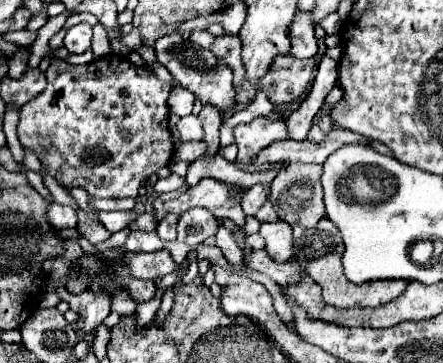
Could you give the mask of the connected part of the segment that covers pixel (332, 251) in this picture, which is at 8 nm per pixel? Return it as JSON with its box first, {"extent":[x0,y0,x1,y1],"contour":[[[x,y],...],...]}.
{"extent":[293,218,407,308],"contour":[[[323,218],[317,228],[307,230],[303,236],[293,240],[293,260],[297,264],[303,266],[303,270],[321,286],[323,290],[323,302],[335,306],[335,308],[375,308],[381,306],[393,298],[397,298],[405,288],[407,282],[403,280],[387,280],[387,282],[365,282],[363,286],[355,286],[351,282],[347,282],[347,278],[343,276],[343,272],[339,272],[339,256],[343,254],[343,246],[339,244],[339,230],[335,230],[335,226]]]}

